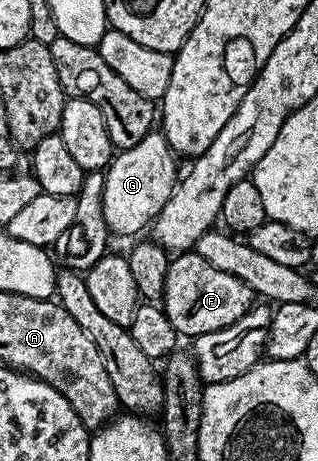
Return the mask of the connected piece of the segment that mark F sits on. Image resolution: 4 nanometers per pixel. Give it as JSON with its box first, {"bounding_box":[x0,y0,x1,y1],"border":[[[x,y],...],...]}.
{"bounding_box":[160,252,255,340],"border":[[[178,252],[171,257],[166,283],[162,286],[160,305],[179,336],[186,337],[187,334],[187,339],[193,340],[204,332],[228,328],[228,324],[236,324],[240,316],[249,312],[255,302],[254,290],[244,280],[213,267],[200,254]]]}

